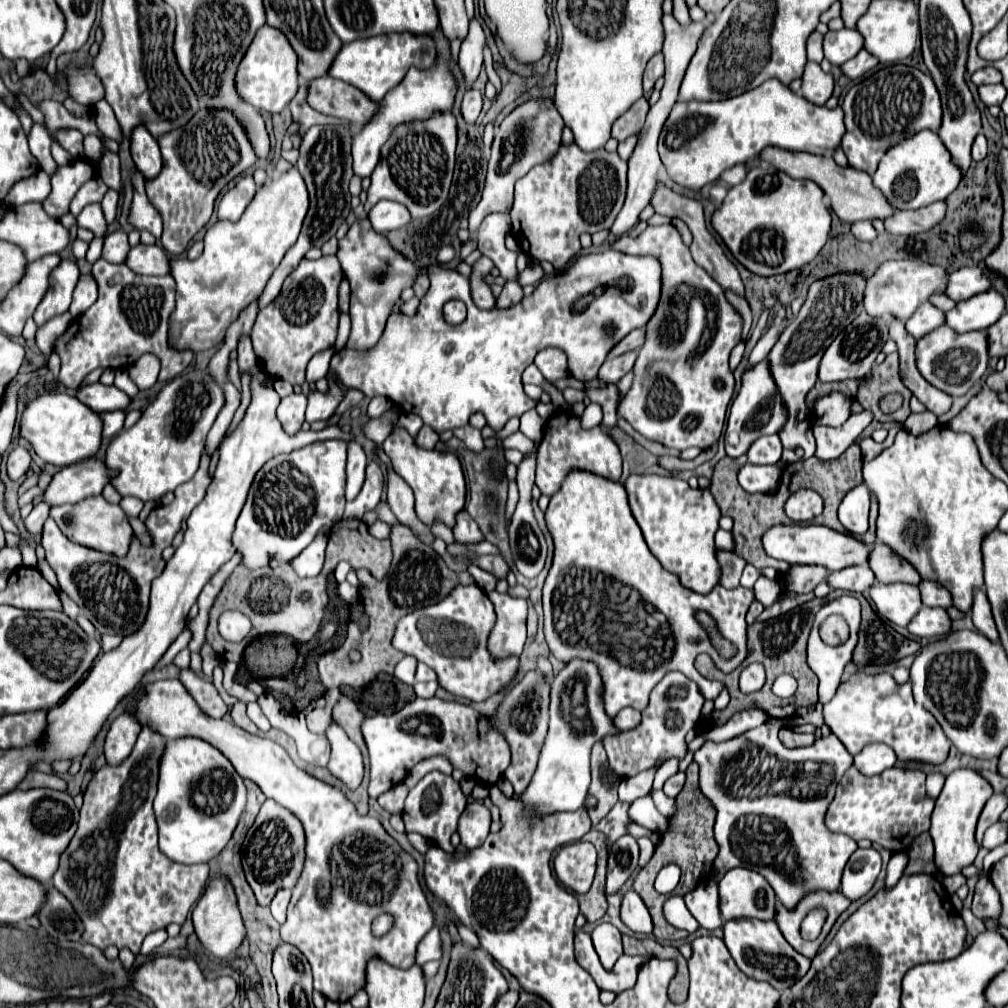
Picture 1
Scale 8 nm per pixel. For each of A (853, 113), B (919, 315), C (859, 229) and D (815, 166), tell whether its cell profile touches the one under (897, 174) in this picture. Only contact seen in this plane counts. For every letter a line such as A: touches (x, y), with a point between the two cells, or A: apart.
A: touches (901, 141)
B: apart
C: apart
D: touches (881, 194)

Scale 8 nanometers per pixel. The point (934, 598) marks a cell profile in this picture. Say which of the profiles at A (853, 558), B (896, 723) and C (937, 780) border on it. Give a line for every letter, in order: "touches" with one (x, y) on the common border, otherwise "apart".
A: apart
B: apart
C: apart

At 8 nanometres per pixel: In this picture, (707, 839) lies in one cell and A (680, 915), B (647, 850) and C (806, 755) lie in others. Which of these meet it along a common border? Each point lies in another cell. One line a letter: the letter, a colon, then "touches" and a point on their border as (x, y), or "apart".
A: touches (670, 922)
B: touches (650, 858)
C: touches (713, 829)

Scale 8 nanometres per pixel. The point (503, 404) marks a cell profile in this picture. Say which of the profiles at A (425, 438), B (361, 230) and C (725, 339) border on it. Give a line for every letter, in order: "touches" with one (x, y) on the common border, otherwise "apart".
A: touches (431, 427)
B: touches (374, 344)
C: touches (661, 274)

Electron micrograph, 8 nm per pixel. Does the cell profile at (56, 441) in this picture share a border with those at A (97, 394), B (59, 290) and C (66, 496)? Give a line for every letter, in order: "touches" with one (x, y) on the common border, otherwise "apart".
A: touches (84, 404)
B: apart
C: touches (77, 461)

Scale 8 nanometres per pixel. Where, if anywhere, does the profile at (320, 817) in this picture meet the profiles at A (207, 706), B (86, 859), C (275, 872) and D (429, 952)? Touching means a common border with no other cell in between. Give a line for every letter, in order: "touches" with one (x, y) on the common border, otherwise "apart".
A: touches (197, 703)
B: touches (156, 733)
C: touches (303, 830)
D: touches (420, 941)

